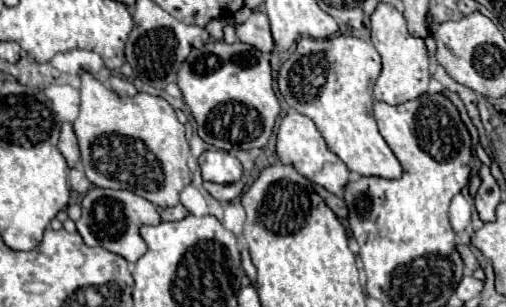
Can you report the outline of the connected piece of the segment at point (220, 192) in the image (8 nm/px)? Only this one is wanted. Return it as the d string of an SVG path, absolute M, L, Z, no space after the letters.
M239 180L239 182L233 182L233 184L215 184L215 182L203 182L205 190L219 202L231 202L235 198L239 198L243 194L243 188L245 184Z

